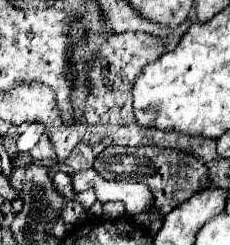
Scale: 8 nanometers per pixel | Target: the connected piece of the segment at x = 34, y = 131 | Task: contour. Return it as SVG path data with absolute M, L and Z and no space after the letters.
M32 123L32 125L18 137L18 141L16 141L18 151L32 151L32 147L38 145L38 141L40 141L40 137L42 137L44 131L46 131L46 127L44 127L42 123Z

